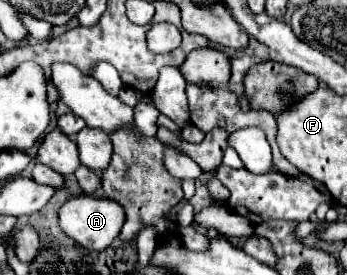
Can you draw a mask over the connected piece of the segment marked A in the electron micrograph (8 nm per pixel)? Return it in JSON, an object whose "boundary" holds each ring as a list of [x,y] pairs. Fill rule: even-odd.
{"boundary":[[[82,195],[82,197],[70,199],[60,209],[60,227],[62,227],[62,231],[68,237],[72,237],[76,243],[80,243],[84,249],[90,249],[90,251],[106,249],[118,237],[118,233],[124,225],[124,219],[126,219],[126,213],[124,213],[122,205],[112,201],[112,199],[106,199],[106,197]]]}

